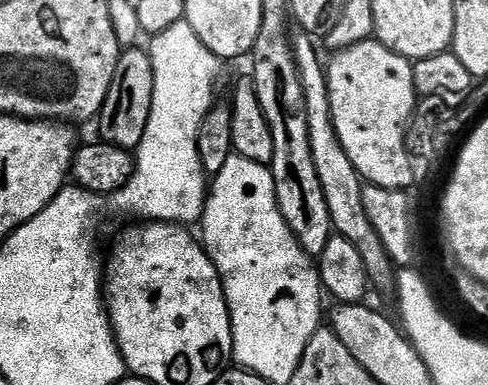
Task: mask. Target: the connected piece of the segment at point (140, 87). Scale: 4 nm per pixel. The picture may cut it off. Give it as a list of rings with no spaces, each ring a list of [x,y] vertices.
[[[124,49],[117,60],[117,70],[113,72],[113,82],[109,84],[109,96],[105,96],[105,104],[99,109],[98,136],[104,143],[117,145],[130,151],[141,144],[141,136],[145,136],[145,124],[149,120],[149,112],[153,108],[153,64],[151,55],[146,49]]]

